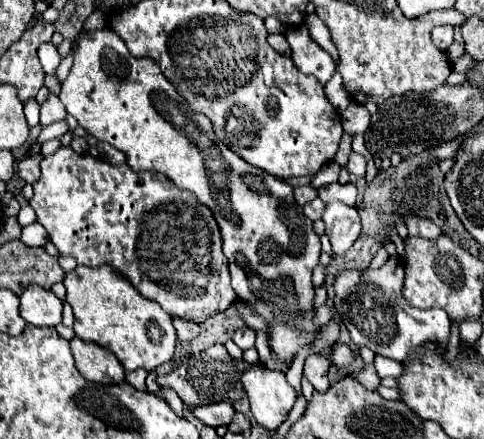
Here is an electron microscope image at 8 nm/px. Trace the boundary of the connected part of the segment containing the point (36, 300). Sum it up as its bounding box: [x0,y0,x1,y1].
[20,285,62,327]

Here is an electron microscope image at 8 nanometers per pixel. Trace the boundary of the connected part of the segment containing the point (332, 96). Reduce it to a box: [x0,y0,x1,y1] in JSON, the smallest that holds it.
[324,73,352,113]

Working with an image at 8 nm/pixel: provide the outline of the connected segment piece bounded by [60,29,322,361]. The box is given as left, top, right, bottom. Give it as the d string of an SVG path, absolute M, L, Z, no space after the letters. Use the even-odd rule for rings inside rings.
M110 29L90 31L78 43L74 53L74 65L70 69L68 79L62 83L60 101L66 111L76 117L80 127L86 129L88 135L110 143L120 149L128 157L128 165L134 171L156 171L164 173L176 187L192 191L200 203L208 205L220 225L224 239L224 255L230 261L232 287L240 301L250 303L270 303L274 307L256 307L256 313L272 323L270 331L270 347L282 361L292 361L298 347L310 343L318 329L312 323L314 315L314 287L312 287L312 269L318 265L320 257L320 237L312 229L312 221L304 215L304 211L296 205L292 197L292 187L282 179L248 165L242 157L232 153L228 147L218 141L210 121L204 115L194 113L186 101L176 93L174 85L166 81L156 61L144 57L132 57L124 41ZM286 205L288 225L280 219L280 209Z

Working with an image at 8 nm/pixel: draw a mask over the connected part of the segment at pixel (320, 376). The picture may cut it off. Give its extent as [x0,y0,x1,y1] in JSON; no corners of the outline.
[304,355,328,391]

